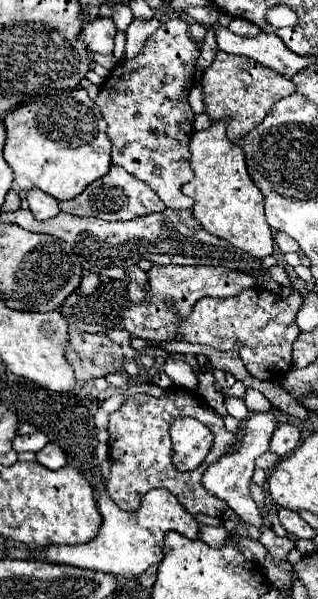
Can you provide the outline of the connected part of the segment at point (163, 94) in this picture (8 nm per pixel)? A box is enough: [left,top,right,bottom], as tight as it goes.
[96,17,198,209]

